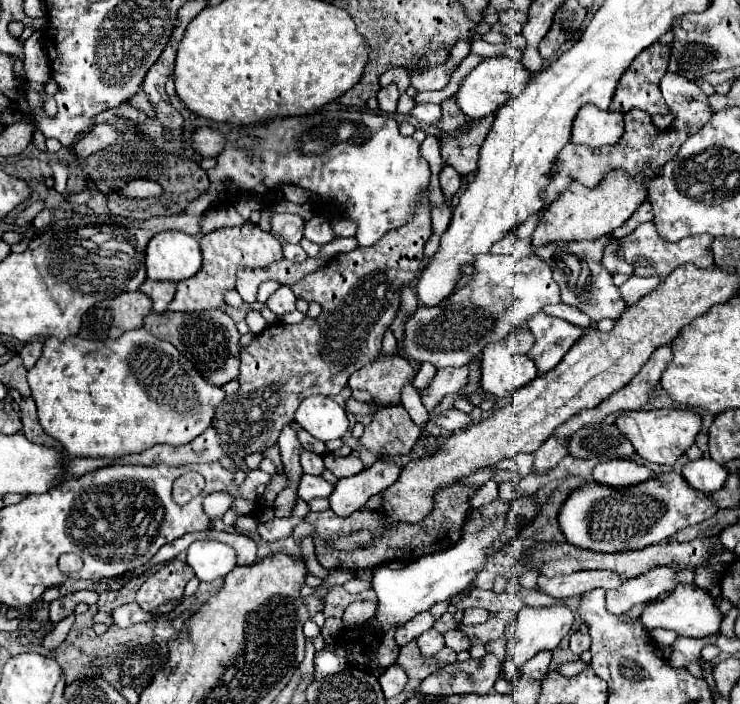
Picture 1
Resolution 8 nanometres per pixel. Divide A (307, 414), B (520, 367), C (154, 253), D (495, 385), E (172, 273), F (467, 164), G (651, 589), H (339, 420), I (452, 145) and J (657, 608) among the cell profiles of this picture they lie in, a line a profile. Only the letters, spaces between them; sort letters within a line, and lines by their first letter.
A H
B D
C E
F I
G
J

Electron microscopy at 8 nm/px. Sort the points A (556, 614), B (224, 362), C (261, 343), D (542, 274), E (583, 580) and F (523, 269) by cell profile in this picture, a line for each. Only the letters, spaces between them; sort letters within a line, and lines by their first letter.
A
B
C
D F
E

